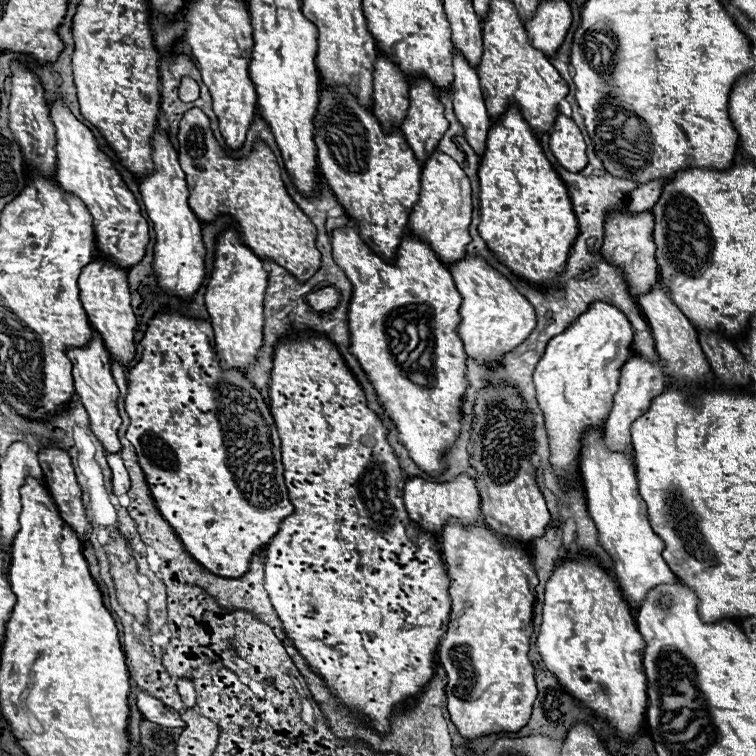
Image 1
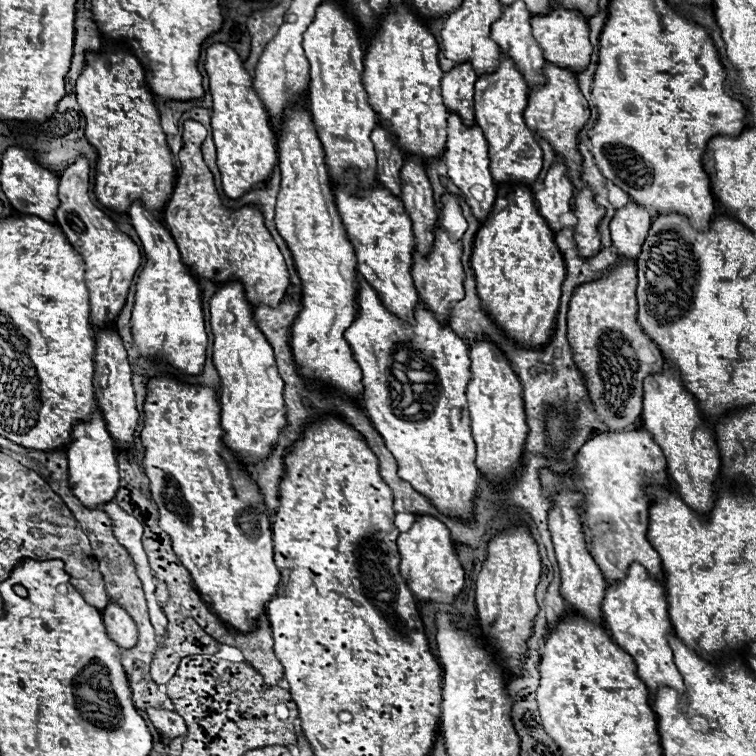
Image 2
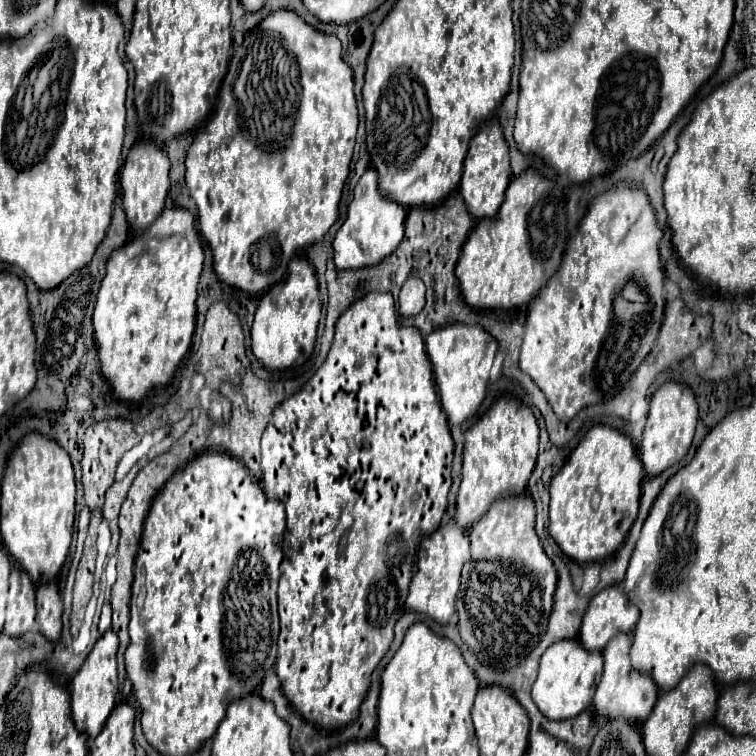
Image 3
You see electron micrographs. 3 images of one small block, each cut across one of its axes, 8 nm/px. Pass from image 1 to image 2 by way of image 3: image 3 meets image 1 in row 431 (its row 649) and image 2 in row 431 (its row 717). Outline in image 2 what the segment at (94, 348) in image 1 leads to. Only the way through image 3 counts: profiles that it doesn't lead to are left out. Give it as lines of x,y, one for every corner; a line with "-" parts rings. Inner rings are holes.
96,410
88,422
76,422
72,428
72,440
68,444
68,470
70,470
70,488
74,496
86,506
100,506
114,500
120,488
120,474
116,462
116,446
106,430
106,422

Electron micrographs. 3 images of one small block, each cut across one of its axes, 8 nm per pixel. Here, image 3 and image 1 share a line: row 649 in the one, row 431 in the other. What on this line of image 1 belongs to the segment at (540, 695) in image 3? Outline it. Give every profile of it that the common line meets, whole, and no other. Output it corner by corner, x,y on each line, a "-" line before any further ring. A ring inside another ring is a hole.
594,302
590,304
590,310
582,314
576,322
572,322
562,334
554,336
544,356
540,358
536,370
534,370
534,384
536,384
536,398
546,418
546,430
550,436
550,462
554,466
554,474
558,476
578,476
578,458
582,448
582,434
586,432
586,426
602,426
606,420
606,414
610,412
610,402
618,390
618,366
630,358
634,340
634,330
630,326
630,320
622,310
614,308
606,302

